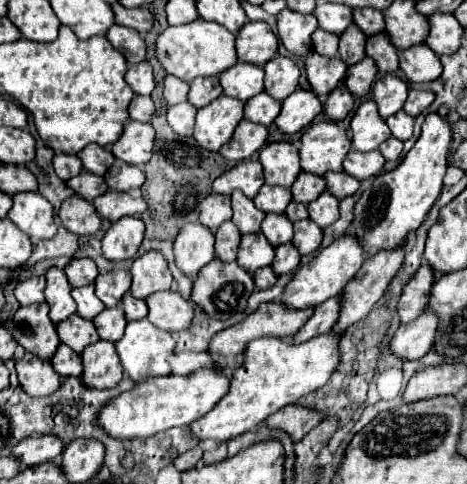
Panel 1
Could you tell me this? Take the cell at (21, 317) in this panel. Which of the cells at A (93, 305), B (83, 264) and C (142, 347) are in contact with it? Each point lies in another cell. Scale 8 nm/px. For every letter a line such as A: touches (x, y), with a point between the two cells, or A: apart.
A: apart
B: apart
C: apart

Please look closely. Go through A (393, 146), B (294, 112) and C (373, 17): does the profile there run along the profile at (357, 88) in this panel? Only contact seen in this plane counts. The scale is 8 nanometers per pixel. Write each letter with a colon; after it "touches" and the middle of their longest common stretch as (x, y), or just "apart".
A: apart
B: apart
C: apart

